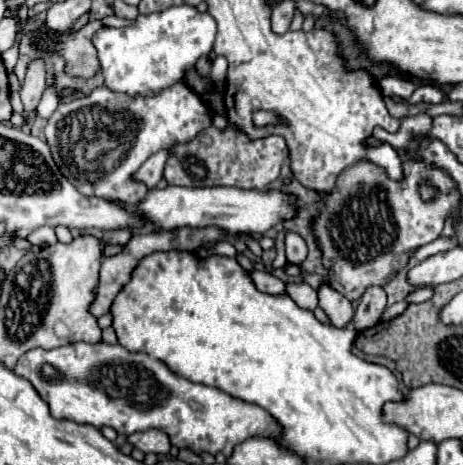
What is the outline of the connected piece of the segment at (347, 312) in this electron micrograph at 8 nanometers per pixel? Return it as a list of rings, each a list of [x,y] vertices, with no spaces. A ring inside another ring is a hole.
[[[328,284],[320,286],[318,298],[320,298],[320,308],[328,314],[328,320],[330,320],[332,326],[344,328],[344,326],[348,326],[352,322],[354,308],[352,308],[350,300],[346,300],[334,288],[330,288]]]

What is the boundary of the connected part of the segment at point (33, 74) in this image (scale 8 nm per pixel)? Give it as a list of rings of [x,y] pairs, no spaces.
[[[36,58],[30,62],[28,66],[28,72],[26,72],[26,80],[22,82],[20,86],[20,98],[22,98],[22,104],[24,104],[24,124],[26,124],[26,118],[28,114],[32,114],[40,102],[40,96],[42,92],[46,90],[46,80],[44,80],[44,60],[42,58]]]

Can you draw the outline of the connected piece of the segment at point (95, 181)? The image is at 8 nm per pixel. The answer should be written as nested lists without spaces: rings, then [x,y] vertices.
[[[184,82],[174,84],[170,90],[160,92],[158,96],[138,96],[130,98],[126,94],[116,94],[104,86],[96,88],[90,96],[80,96],[70,102],[58,104],[56,112],[48,118],[46,126],[46,140],[52,150],[52,158],[56,166],[60,168],[62,176],[78,188],[84,196],[98,196],[110,202],[120,202],[120,204],[136,204],[142,200],[148,192],[146,184],[134,180],[132,176],[136,170],[158,150],[162,148],[172,148],[174,144],[186,144],[194,140],[202,130],[206,130],[212,124],[208,108],[200,100],[198,94],[194,94]]]

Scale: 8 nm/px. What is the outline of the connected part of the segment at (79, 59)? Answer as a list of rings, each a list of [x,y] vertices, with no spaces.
[[[90,20],[80,30],[66,30],[66,32],[54,32],[54,30],[42,30],[34,28],[30,30],[34,34],[32,44],[38,50],[38,44],[44,42],[44,50],[50,54],[60,54],[66,58],[68,74],[92,78],[100,66],[96,58],[96,48],[92,46],[90,38],[96,30],[100,30],[104,24],[100,20]]]

